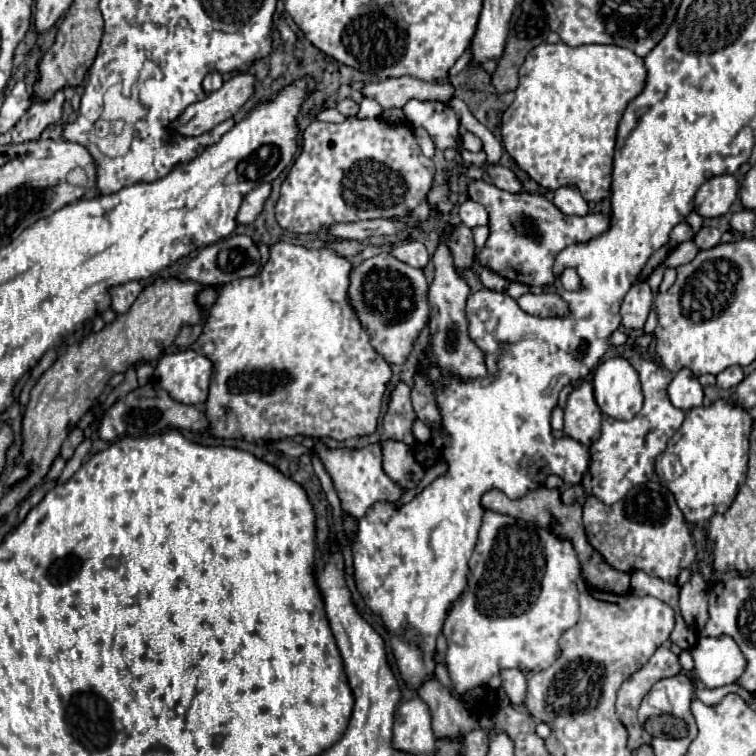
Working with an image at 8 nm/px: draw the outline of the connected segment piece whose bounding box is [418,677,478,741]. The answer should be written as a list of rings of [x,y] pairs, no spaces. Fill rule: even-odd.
[[[430,677],[420,689],[418,697],[428,705],[432,715],[432,731],[436,739],[454,739],[460,741],[470,729],[478,727],[478,719],[474,719],[462,701],[454,697],[436,677]]]

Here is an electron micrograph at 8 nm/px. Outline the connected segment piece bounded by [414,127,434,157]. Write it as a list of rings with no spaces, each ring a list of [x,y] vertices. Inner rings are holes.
[[[418,127],[418,129],[414,129],[414,135],[416,135],[416,139],[418,139],[418,145],[420,145],[420,149],[428,155],[428,157],[434,157],[434,143],[432,143],[432,139],[430,139],[430,135],[422,129],[422,127]]]

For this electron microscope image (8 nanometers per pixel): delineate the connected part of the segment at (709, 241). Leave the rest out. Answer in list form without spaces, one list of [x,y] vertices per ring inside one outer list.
[[[702,227],[696,233],[694,243],[698,245],[698,249],[712,249],[714,245],[720,243],[720,237],[722,237],[722,233],[716,227]]]

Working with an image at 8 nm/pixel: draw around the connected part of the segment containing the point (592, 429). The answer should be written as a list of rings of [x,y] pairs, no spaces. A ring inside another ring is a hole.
[[[580,381],[564,407],[564,433],[590,447],[600,437],[602,411],[594,399],[592,383]]]

